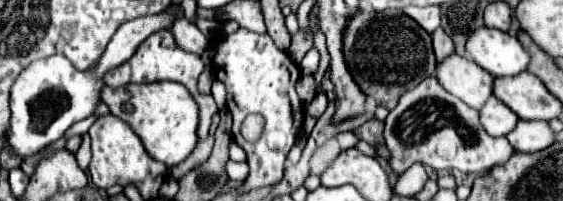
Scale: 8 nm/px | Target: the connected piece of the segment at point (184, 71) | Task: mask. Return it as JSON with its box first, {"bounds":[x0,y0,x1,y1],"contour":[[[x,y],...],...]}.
{"bounds":[104,32,216,142],"contour":[[[156,32],[152,34],[148,40],[144,40],[140,44],[140,48],[136,50],[136,54],[116,66],[116,68],[110,68],[110,72],[104,76],[104,82],[112,88],[118,88],[118,86],[126,86],[126,84],[144,84],[144,82],[156,82],[156,80],[174,80],[174,82],[180,82],[188,88],[188,92],[192,94],[192,98],[196,100],[196,104],[200,106],[200,124],[198,124],[198,136],[200,136],[200,142],[208,138],[208,128],[210,128],[210,120],[212,120],[212,114],[216,112],[216,102],[212,96],[204,96],[198,92],[196,88],[196,80],[200,76],[200,72],[204,70],[204,62],[200,56],[196,54],[190,54],[190,52],[184,52],[182,48],[176,46],[174,42],[174,36],[172,32]]]}

